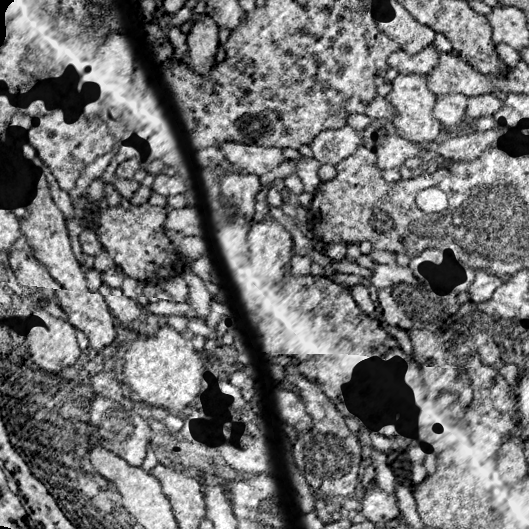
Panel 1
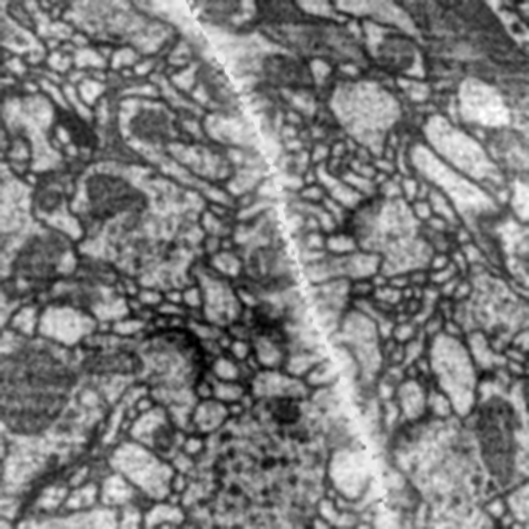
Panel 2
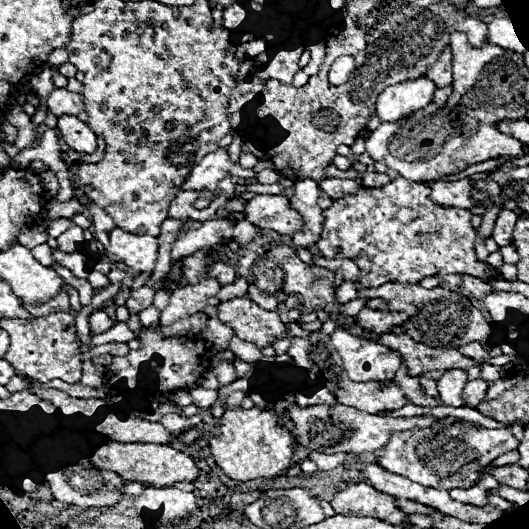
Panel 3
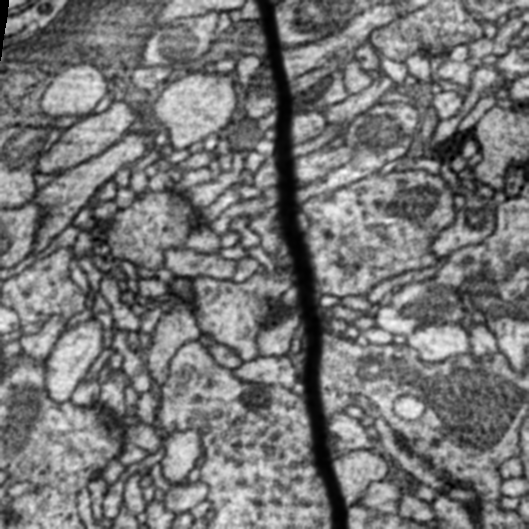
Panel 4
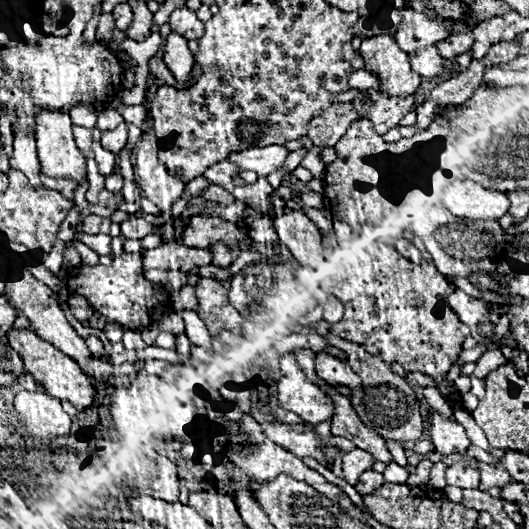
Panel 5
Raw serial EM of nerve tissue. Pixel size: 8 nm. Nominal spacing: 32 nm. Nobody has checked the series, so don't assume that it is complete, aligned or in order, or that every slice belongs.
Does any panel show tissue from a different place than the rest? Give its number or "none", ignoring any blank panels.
none

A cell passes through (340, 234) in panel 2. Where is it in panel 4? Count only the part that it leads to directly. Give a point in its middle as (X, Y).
(202, 240)

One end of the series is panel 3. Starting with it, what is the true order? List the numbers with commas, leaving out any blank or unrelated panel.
3, 5, 1, 4, 2

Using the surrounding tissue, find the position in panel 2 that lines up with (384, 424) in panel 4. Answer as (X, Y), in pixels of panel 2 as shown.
(114, 415)

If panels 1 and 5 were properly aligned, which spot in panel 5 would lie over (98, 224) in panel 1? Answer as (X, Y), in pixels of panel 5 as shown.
(83, 285)

